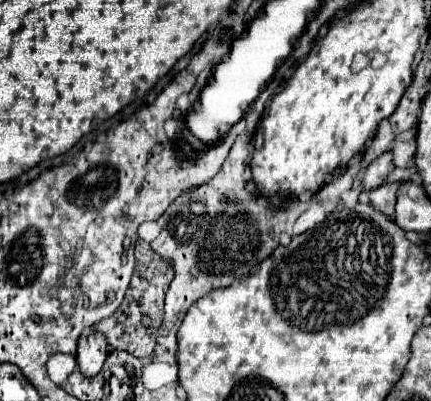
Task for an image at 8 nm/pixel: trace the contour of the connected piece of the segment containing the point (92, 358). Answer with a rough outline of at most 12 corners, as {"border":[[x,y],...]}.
{"border":[[104,333],[80,335],[76,361],[86,377],[100,373],[108,355]]}

